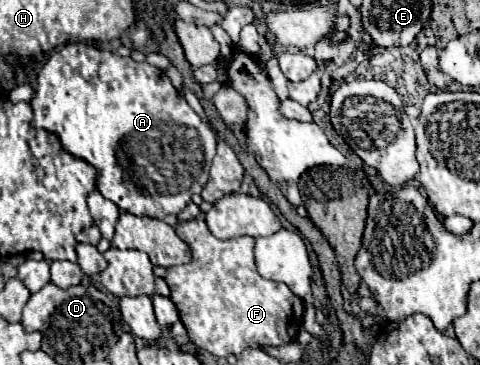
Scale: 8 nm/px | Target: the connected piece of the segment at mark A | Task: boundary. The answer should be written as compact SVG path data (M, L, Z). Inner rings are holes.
M66 44L62 50L54 52L50 56L50 60L44 64L44 68L40 70L38 74L38 86L36 86L36 94L32 98L32 110L34 110L34 128L44 128L44 130L50 130L54 134L60 136L64 148L76 156L76 158L82 158L86 162L90 162L92 166L96 166L100 170L100 176L98 176L98 192L112 200L120 210L126 210L134 216L150 216L150 218L158 218L158 220L164 220L164 216L168 214L180 214L190 202L192 202L192 194L200 194L202 188L208 184L208 170L210 170L210 164L212 164L212 158L216 154L216 132L204 124L200 120L200 116L188 106L188 102L184 100L182 94L176 92L176 88L172 86L170 78L150 66L148 62L134 62L132 58L122 58L118 54L112 54L110 50L100 50L96 48L94 44ZM146 170L154 170L154 180L148 178L148 172Z

